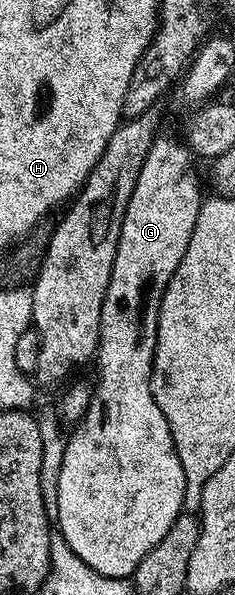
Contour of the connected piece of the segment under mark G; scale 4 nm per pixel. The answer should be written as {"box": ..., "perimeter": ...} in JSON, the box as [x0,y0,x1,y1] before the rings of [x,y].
{"box":[54,136,202,579],"perimeter":[[[157,136],[146,153],[122,220],[113,271],[102,300],[100,341],[94,355],[96,374],[100,379],[92,386],[92,398],[86,412],[73,429],[77,430],[67,435],[62,468],[58,472],[54,518],[60,521],[60,534],[75,557],[107,578],[131,579],[150,548],[170,532],[174,520],[185,509],[186,476],[182,472],[182,460],[178,460],[170,424],[166,424],[166,416],[162,416],[162,408],[158,408],[152,395],[150,379],[160,301],[192,242],[202,201],[200,182],[196,179],[192,161],[192,151],[176,138]]]}

